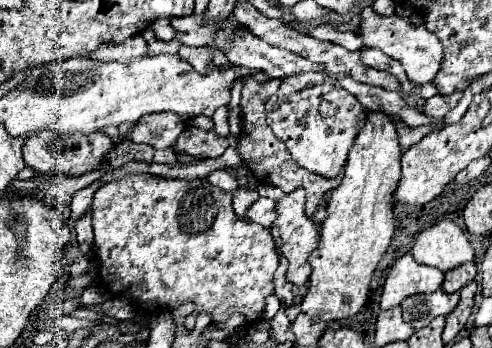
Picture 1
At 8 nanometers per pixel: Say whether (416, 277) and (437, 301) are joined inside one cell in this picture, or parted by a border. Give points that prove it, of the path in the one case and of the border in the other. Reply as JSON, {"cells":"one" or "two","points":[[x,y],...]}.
{"cells":"two","points":[[400,305],[401,301],[404,300],[404,298],[407,298],[412,294],[431,294],[432,292],[441,289]]}

